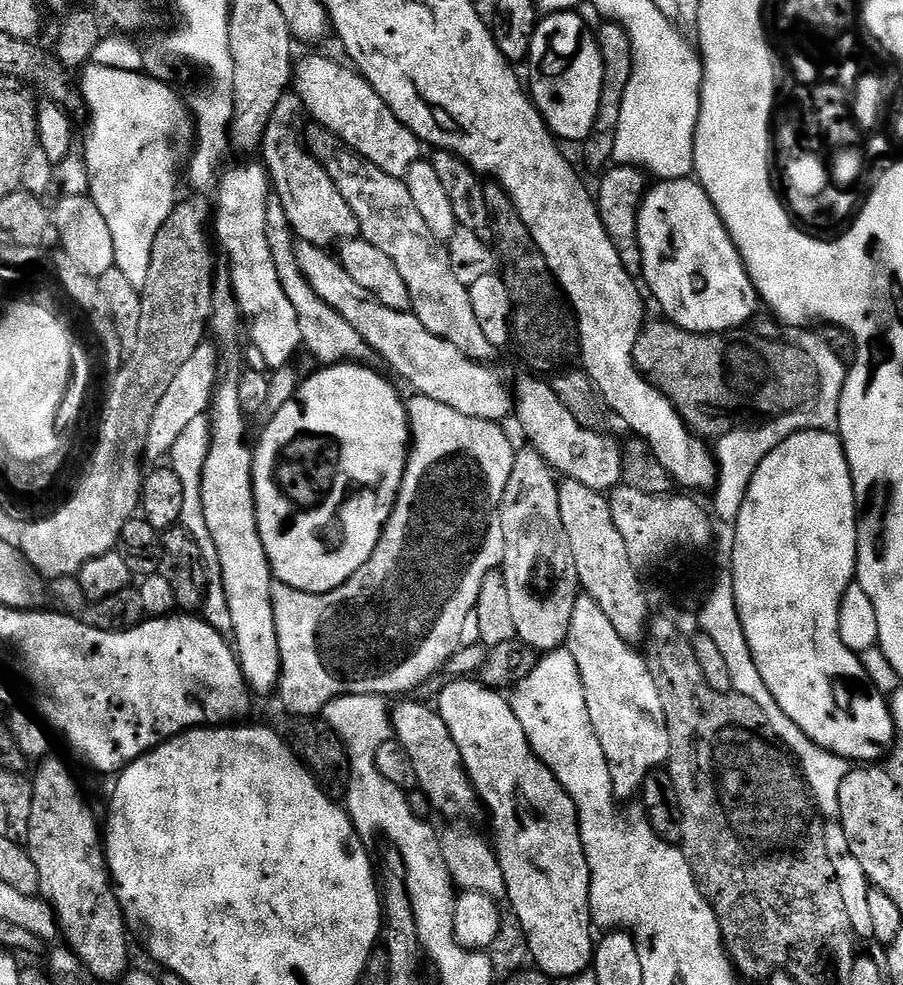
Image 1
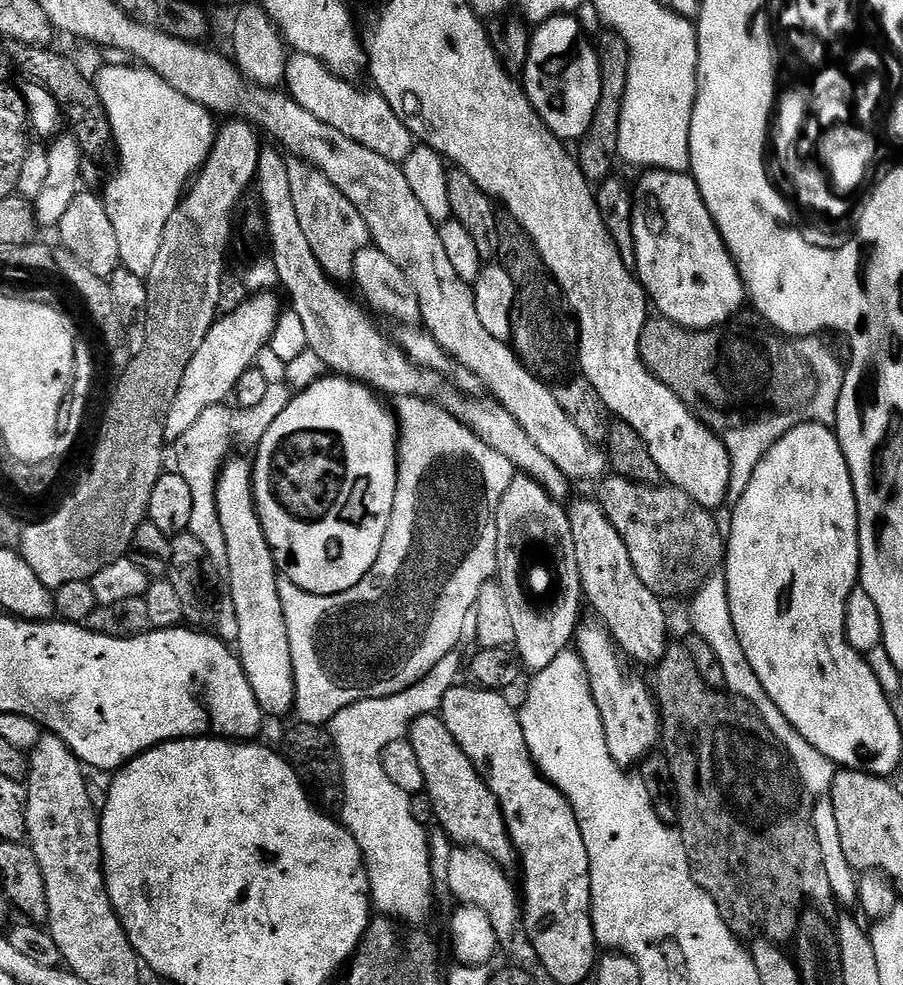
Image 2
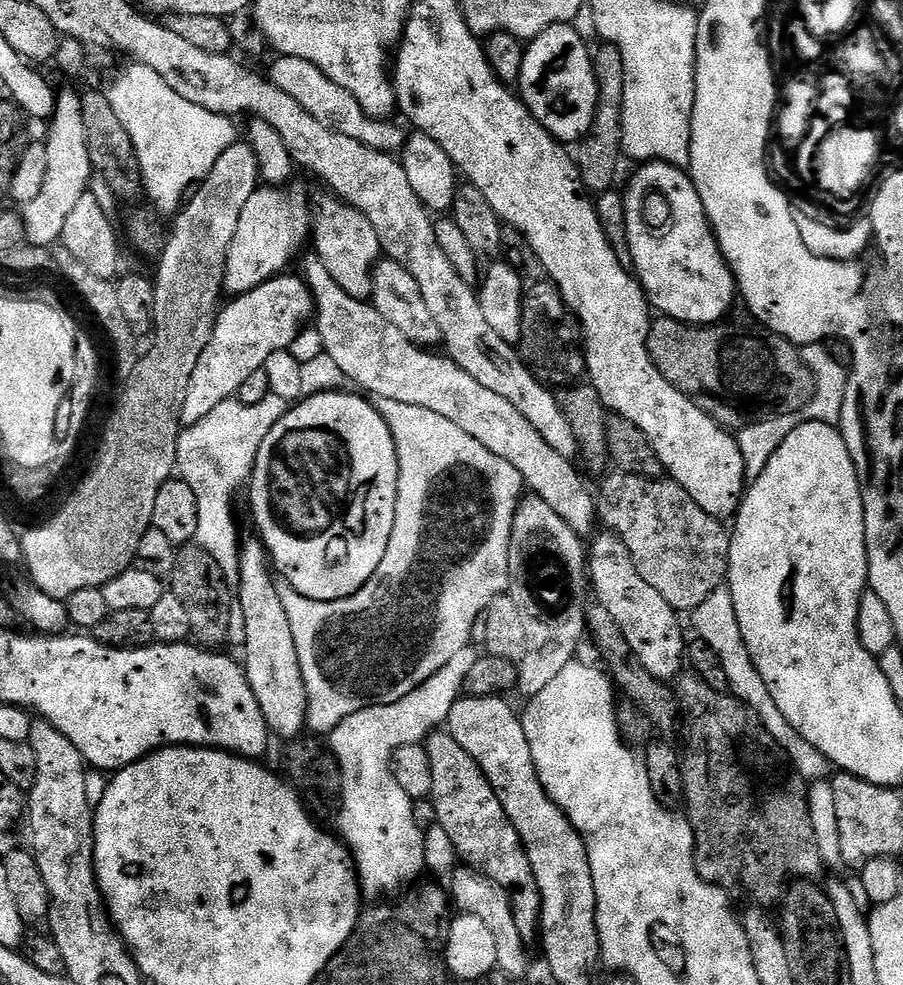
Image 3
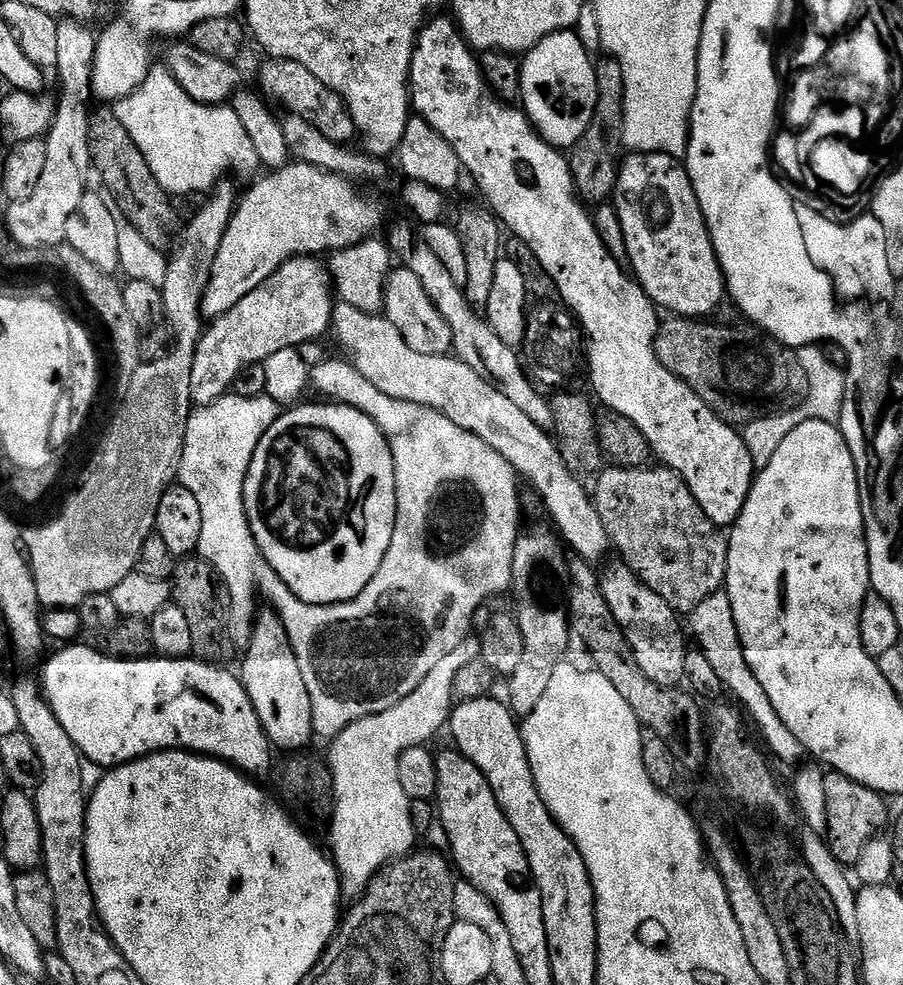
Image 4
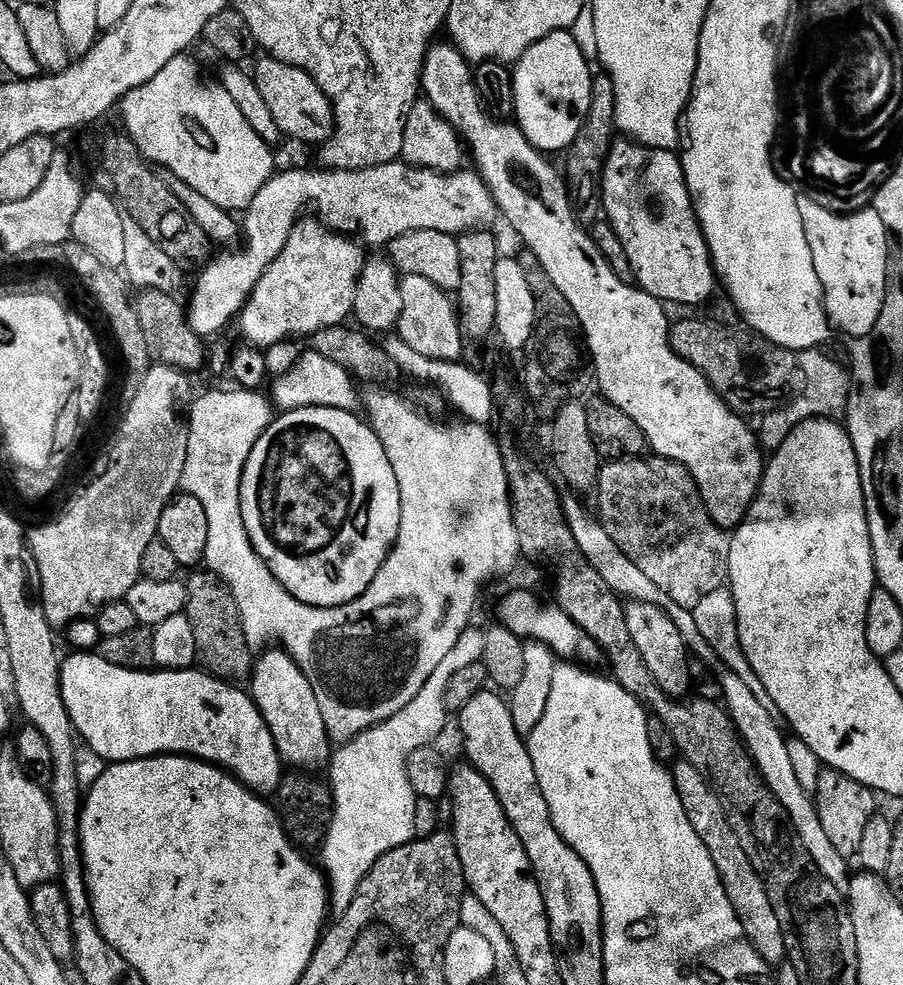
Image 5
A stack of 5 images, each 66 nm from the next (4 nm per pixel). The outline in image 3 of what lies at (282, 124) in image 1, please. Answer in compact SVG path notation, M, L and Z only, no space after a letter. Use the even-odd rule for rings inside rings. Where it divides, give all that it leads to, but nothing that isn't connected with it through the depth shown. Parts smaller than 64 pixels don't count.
M335 194L327 195L313 199L310 204L310 240L316 243L314 255L350 298L368 300L372 295L372 269L382 256L378 234L374 234L374 226L370 226L366 214L345 204Z

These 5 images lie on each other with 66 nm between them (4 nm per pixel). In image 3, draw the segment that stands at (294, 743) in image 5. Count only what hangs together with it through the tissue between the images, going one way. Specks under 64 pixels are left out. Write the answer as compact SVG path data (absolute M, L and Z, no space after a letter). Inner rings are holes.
M241 543L238 573L238 616L244 619L242 667L254 690L254 698L258 698L258 706L262 706L269 733L296 738L308 723L308 699L298 662L298 646L294 646L294 630L290 630L290 618L286 618L282 598L278 598L273 569L270 564L256 564L256 560L248 556L248 548L252 548L252 544Z

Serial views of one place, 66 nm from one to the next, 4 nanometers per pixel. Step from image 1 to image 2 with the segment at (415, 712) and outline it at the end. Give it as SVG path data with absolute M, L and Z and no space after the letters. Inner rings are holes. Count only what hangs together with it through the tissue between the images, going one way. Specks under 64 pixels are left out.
M439 714L418 717L408 729L406 738L414 746L414 754L418 754L418 762L422 765L424 791L430 794L430 802L434 802L435 823L440 824L441 830L453 840L451 843L477 848L501 868L511 869L518 857L506 830L498 798L494 798L490 786L486 786L478 774L476 764L466 758L466 750L454 742L454 734L446 730L444 717Z

